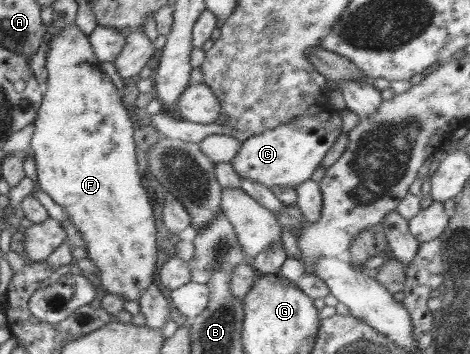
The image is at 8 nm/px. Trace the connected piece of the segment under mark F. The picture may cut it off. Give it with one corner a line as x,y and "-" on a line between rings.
71,24
63,28
57,36
54,36
49,42
49,52
47,52
47,91
42,97
42,103
39,107
36,119
33,122
34,132
31,138
31,154
35,160
37,170
38,186
43,189
55,204
62,206
67,213
68,220
77,228
86,244
87,258
95,263
100,272
97,272
97,278
106,293
120,294
125,300
139,300
142,292
154,283
153,273
157,260
156,230
155,219
153,218
153,208
149,204
147,192
141,186
141,176
137,174
139,166
135,160
135,140
134,124
131,121
129,113
123,105
126,97
121,97
120,91
113,85
112,80
107,74
102,72
101,64
93,53
93,48
88,40
88,36
83,34
76,24

